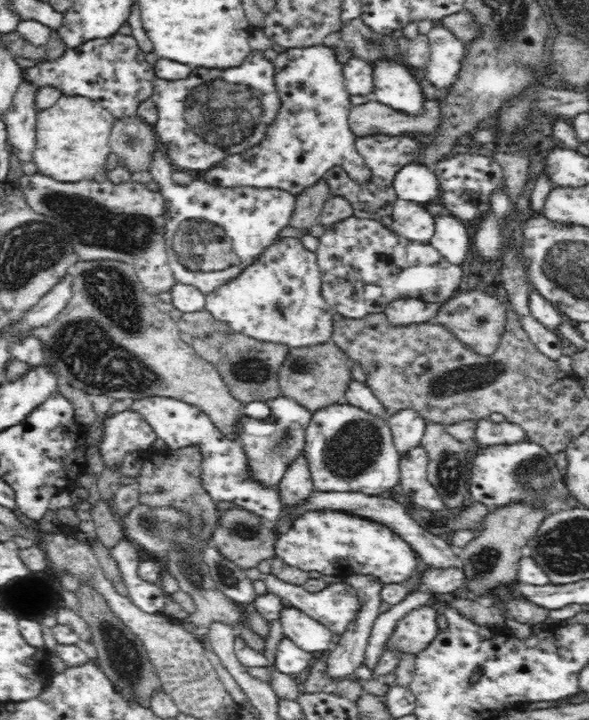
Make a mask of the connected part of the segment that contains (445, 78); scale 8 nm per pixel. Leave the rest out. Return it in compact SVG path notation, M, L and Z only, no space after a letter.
M440 22L428 32L429 60L425 66L425 78L438 88L455 84L465 57L465 42L452 35Z

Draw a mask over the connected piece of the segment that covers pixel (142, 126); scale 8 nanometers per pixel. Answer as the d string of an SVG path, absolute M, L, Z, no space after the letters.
M138 116L116 120L109 145L119 157L118 166L123 163L132 173L148 171L150 156L160 146L154 128Z

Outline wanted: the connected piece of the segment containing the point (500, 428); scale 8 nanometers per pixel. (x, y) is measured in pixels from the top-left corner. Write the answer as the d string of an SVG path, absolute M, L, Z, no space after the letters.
M489 418L477 421L475 438L482 447L502 443L516 443L527 440L526 433L520 425L510 421L492 422Z

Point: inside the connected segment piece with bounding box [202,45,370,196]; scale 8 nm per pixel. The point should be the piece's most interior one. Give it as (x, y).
(311, 134)

